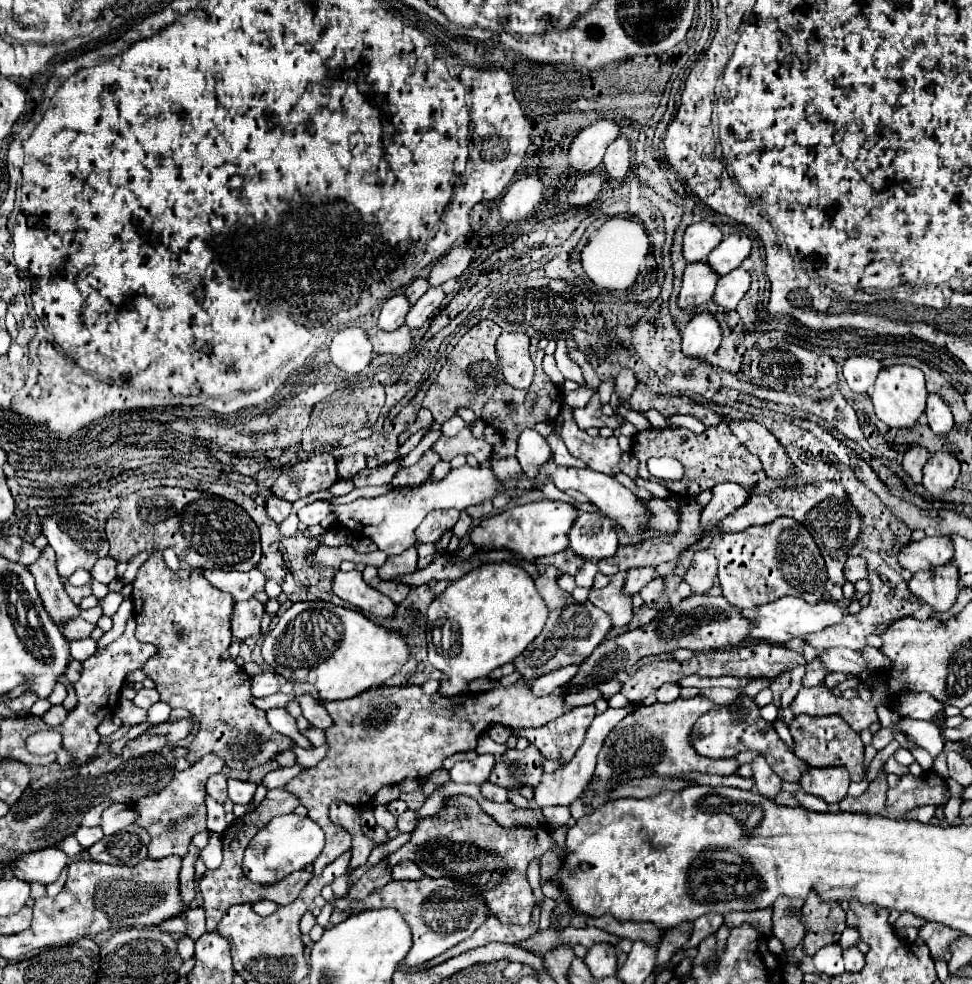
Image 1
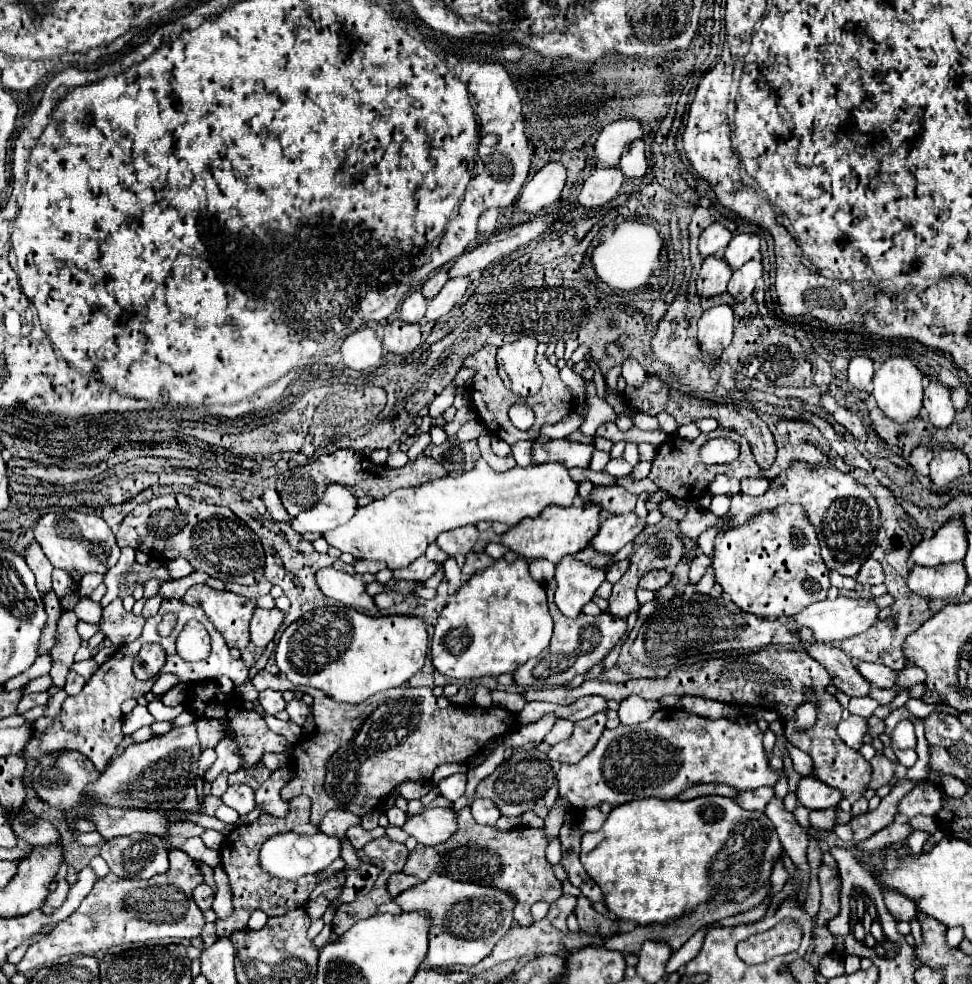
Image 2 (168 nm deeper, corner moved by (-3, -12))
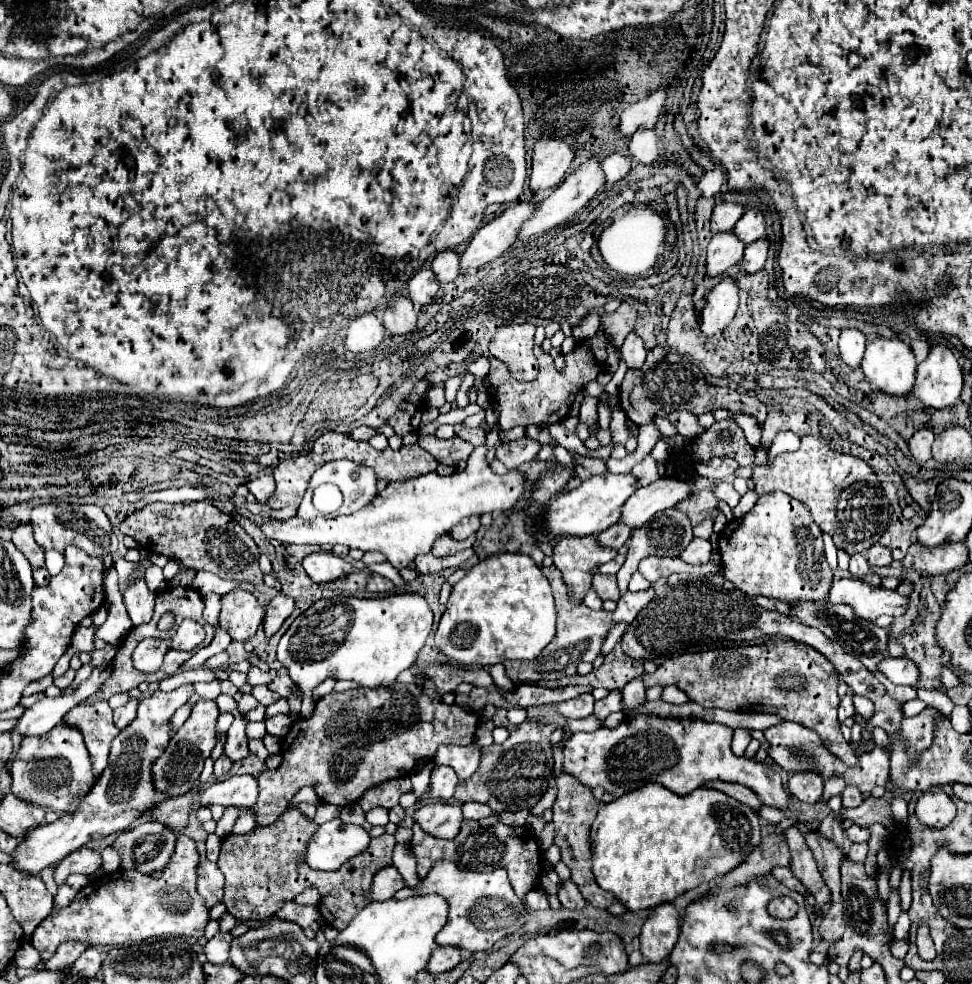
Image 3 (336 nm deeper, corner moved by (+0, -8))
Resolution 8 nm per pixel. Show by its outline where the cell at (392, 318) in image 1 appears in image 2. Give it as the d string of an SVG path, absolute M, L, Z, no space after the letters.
M414 291L406 297L406 301L402 303L402 309L400 309L400 317L406 319L406 323L420 323L424 319L424 313L426 313L426 307L428 307L428 299L420 293L420 291Z

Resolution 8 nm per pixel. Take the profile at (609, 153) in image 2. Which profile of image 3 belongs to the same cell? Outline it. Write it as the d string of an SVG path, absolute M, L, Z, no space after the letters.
M655 91L647 99L637 101L635 105L629 105L623 111L615 131L623 137L631 137L637 129L643 129L643 127L653 129L657 123L657 117L663 111L663 105L665 105L665 93L663 91Z

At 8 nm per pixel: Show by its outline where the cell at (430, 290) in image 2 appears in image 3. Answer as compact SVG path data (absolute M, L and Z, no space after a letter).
M455 251L437 253L431 263L431 271L439 279L439 283L453 281L459 275L459 255Z

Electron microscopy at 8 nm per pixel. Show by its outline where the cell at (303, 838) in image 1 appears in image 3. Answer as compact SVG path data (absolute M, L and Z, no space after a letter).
M341 819L323 823L311 837L305 861L313 869L335 871L351 857L367 849L371 837L359 825L345 825Z

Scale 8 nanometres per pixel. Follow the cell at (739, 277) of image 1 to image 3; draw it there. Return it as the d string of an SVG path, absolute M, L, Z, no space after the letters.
M759 239L755 243L749 243L745 247L743 261L739 263L741 271L747 273L747 275L753 275L753 273L761 271L763 265L765 265L765 259L767 259L767 251L769 251L769 241L767 239Z

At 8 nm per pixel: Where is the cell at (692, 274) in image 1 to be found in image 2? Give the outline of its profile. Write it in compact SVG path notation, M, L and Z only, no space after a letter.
M710 255L704 259L702 263L702 269L700 269L700 275L698 275L698 293L702 297L714 297L714 295L720 295L726 291L726 285L732 277L732 269L730 265L726 263L724 257L720 255Z

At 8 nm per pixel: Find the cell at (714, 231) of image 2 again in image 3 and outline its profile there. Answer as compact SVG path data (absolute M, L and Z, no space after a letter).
M719 203L711 215L711 231L713 233L731 231L743 213L745 209L737 203Z

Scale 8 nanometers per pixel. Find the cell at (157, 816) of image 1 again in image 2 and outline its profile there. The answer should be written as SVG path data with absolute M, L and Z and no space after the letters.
M224 737L218 745L216 745L216 763L208 769L206 773L206 779L208 781L214 781L218 777L220 771L228 771L228 773L234 773L242 767L242 755L240 755L240 749L236 745L234 739L228 739Z

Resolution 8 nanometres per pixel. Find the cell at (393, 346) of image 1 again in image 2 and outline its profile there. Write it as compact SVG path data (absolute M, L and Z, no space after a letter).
M394 319L388 323L382 331L382 343L386 351L408 355L420 345L420 325L418 323L406 323L402 319Z

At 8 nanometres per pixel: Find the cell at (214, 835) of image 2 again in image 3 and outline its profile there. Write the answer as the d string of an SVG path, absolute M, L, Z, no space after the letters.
M179 835L175 853L159 879L123 869L113 875L97 877L99 883L83 887L65 909L49 915L33 931L31 945L37 949L41 959L47 961L63 941L83 941L89 947L123 947L153 937L167 939L171 935L199 939L209 921L209 911L197 893L195 867L199 867L197 845L193 839Z

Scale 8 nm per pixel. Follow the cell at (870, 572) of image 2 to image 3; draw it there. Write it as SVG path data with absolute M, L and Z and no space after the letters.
M879 543L877 545L873 545L867 553L865 553L865 559L867 559L867 563L871 565L871 567L875 567L875 569L881 569L881 567L889 567L891 565L891 553L889 553L889 549L885 549L885 547L881 547Z

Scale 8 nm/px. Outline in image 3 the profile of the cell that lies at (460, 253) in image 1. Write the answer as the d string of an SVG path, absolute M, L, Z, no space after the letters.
M591 159L591 161L583 163L577 171L569 173L567 179L565 179L545 201L541 201L541 203L537 205L535 213L531 215L531 219L527 219L527 221L523 223L523 227L521 227L517 239L523 241L521 237L525 237L525 235L531 235L531 233L533 233L533 235L541 235L541 233L545 233L545 231L551 231L551 229L557 227L559 223L563 223L563 221L567 221L569 217L573 217L579 209L583 209L583 207L589 203L589 199L591 199L601 187L603 187L603 169L601 169L599 161Z

